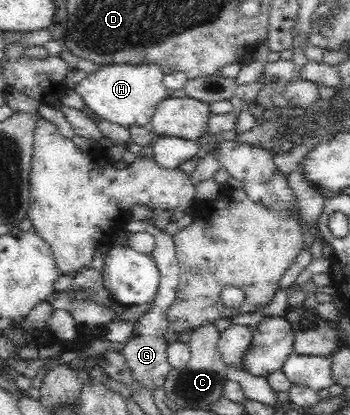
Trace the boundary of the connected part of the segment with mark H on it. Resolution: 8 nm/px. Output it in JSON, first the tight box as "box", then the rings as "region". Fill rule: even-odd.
{"box":[75,64,169,129],"region":[[[154,64],[102,65],[99,71],[88,74],[75,87],[86,107],[100,119],[124,129],[146,127],[151,123],[156,107],[168,99],[169,91],[162,84],[165,72]]]}

